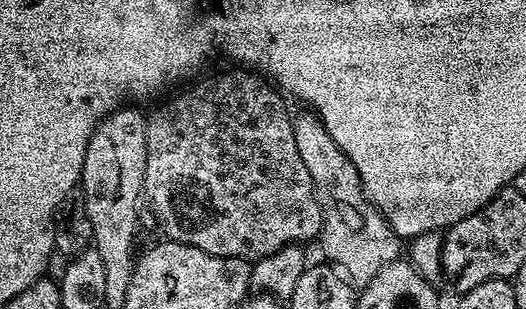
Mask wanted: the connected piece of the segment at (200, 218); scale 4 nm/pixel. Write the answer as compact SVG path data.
M251 71L239 72L243 73L227 73L216 81L207 81L204 85L197 86L192 93L183 93L180 97L173 98L168 105L161 106L155 114L151 113L146 118L148 162L145 163L143 187L146 204L149 209L151 205L151 213L166 240L192 245L209 255L236 257L254 263L296 243L308 243L314 237L316 240L323 231L323 207L309 170L301 159L301 151L297 151L293 117L292 114L287 114L287 109L283 106L284 94L266 76L256 75Z

